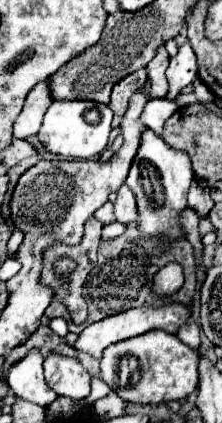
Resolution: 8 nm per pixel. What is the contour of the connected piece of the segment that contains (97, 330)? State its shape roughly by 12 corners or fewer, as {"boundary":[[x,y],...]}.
{"boundary":[[180,303],[140,307],[88,325],[74,349],[102,359],[106,347],[152,329],[176,333]]}

